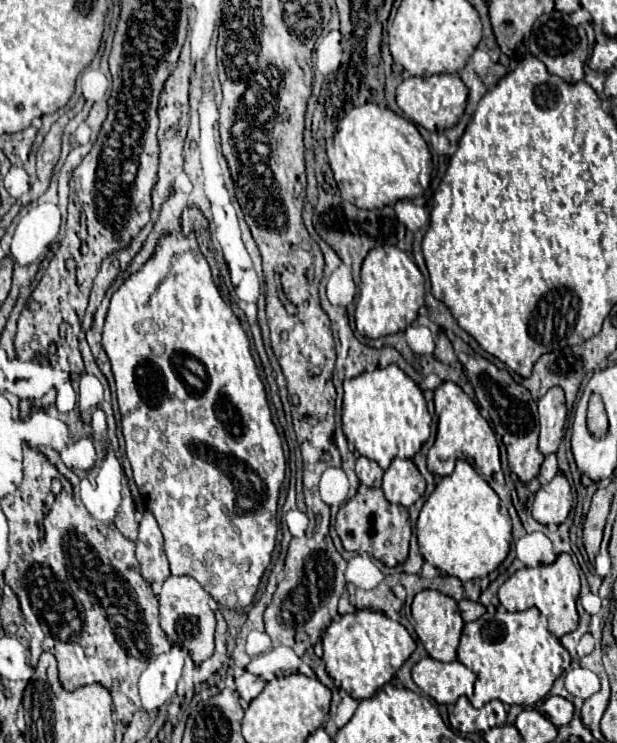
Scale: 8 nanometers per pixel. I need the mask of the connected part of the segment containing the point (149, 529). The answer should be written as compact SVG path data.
M146 510L140 520L140 532L136 540L136 558L140 560L142 576L150 584L164 582L166 576L170 576L168 560L162 548L162 532L150 510Z

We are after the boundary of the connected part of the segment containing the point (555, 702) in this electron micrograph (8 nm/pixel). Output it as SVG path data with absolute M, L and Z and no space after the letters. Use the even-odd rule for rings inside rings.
M548 696L542 706L540 712L554 724L554 726L566 726L572 720L574 714L574 704L562 696Z

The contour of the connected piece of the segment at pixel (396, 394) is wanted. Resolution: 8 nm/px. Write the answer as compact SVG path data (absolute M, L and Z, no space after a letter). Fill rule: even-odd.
M396 364L344 380L342 430L358 454L378 462L382 470L386 470L394 458L412 458L428 440L430 422L432 416L422 390Z

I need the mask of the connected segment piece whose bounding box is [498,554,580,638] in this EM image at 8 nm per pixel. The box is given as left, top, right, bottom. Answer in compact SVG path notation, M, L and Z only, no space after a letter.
M560 554L552 564L548 566L538 566L538 568L522 568L514 572L498 590L500 604L510 610L526 610L530 606L536 606L546 618L548 618L548 628L550 632L560 638L578 626L578 612L576 612L576 596L580 592L580 576L576 572L568 572L572 568L572 558L570 554Z

